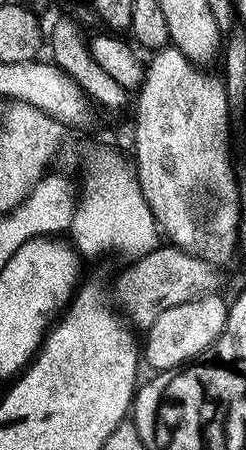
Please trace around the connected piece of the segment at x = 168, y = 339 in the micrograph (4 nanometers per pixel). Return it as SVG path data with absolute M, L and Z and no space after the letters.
M217 295L194 297L192 300L179 303L170 309L164 309L159 315L159 319L146 330L145 345L143 341L144 360L146 357L151 368L161 370L180 366L182 363L196 358L206 352L217 340L223 331L228 314L229 305L221 302Z

